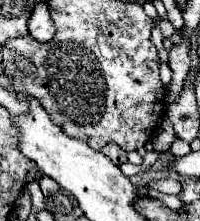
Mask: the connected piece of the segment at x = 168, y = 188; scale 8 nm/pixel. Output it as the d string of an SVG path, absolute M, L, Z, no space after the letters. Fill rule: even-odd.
M165 178L149 183L149 187L153 187L156 190L165 194L178 195L181 192L182 184L171 178Z

